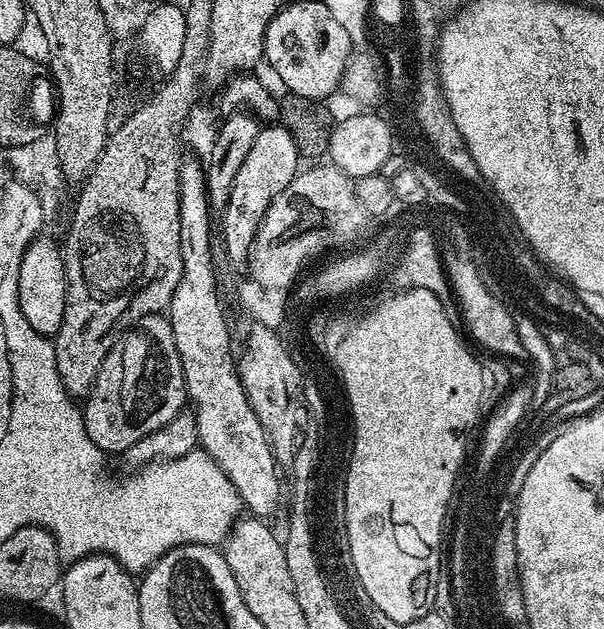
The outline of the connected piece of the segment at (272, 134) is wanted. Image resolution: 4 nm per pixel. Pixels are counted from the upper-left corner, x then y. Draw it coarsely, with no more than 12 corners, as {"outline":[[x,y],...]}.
{"outline":[[271,123],[233,180],[221,232],[246,262],[259,221],[300,172],[293,135]]}

